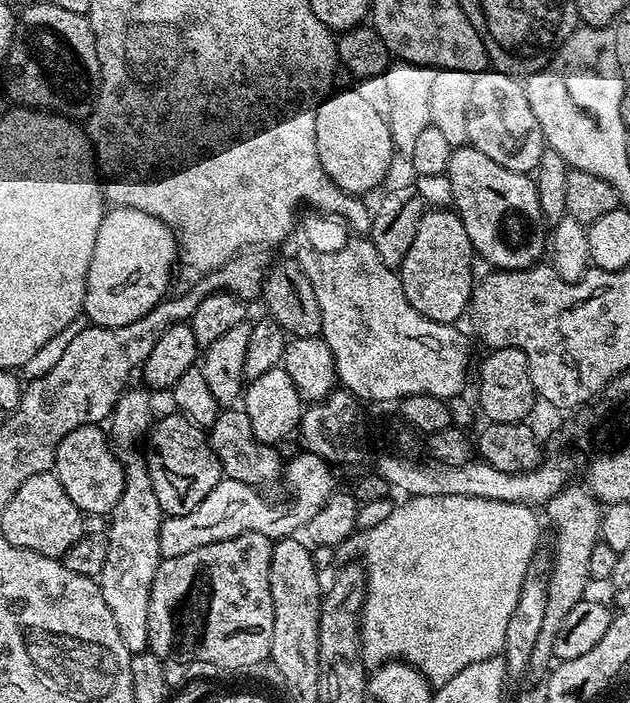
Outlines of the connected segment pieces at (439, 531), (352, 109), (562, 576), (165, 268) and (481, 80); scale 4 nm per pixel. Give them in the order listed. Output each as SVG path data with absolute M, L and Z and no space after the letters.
M413 496L403 501L405 504L397 503L392 509L390 518L386 518L386 522L378 522L378 526L367 529L363 533L364 536L360 540L360 552L362 557L362 563L364 565L364 571L366 573L366 591L364 594L364 610L360 613L360 654L364 657L364 663L369 669L375 670L380 667L381 664L387 664L392 661L400 661L406 664L411 664L412 667L419 670L428 683L433 686L439 686L450 682L450 678L454 678L454 674L458 674L458 670L466 670L466 666L471 666L474 662L482 662L486 658L497 655L504 647L504 639L506 638L507 626L510 624L512 616L515 614L515 607L519 602L519 594L522 590L523 580L527 576L529 568L531 568L534 557L536 555L536 543L540 540L540 524L536 521L536 516L531 507L527 504L511 504L510 502L498 502L497 500L491 500L490 498L478 498L474 496Z
M336 90L340 92L333 91L331 94L325 95L321 99L320 104L316 108L316 121L314 122L314 142L318 146L318 162L322 162L322 170L326 170L326 174L331 178L332 181L338 185L343 192L351 192L353 196L360 198L365 194L363 192L372 192L384 179L388 176L388 167L391 166L392 160L394 161L394 149L392 147L392 131L388 125L385 113L380 112L363 96L360 92L344 92L348 90Z
M583 483L572 484L561 488L546 505L548 520L556 531L556 561L550 564L550 575L547 577L548 597L546 598L546 616L542 621L542 630L538 633L534 645L531 667L547 669L553 663L552 651L556 645L558 634L562 630L562 622L566 614L570 614L573 606L585 595L584 587L590 584L587 563L590 552L601 539L600 522L602 505L592 495L591 488Z
M109 207L102 218L102 226L98 226L94 258L90 258L86 274L83 315L97 328L130 326L130 322L138 322L142 314L154 310L154 306L169 295L168 283L172 280L172 267L175 264L178 264L178 237L171 228L142 210Z
M485 70L477 75L474 82L474 98L468 111L468 144L486 154L486 158L494 158L498 166L506 166L506 170L525 174L535 173L546 150L546 141L538 117L530 107L530 98L526 94L524 84L517 77L495 70Z

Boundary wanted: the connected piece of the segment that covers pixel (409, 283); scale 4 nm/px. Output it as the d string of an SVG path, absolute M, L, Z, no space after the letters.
M452 210L425 211L410 252L398 269L400 285L410 306L434 322L455 325L456 319L470 308L474 287L472 260L472 243L459 215Z

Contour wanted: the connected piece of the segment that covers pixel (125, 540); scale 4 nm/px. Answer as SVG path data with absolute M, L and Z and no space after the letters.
M143 387L121 392L116 407L112 409L110 436L117 449L123 450L124 493L118 498L115 508L110 513L110 523L106 533L108 549L106 562L98 577L100 593L106 598L106 606L110 606L110 614L114 614L114 626L118 626L118 634L122 634L122 642L126 642L129 652L139 653L148 648L148 631L150 630L150 590L154 582L154 574L161 562L159 552L159 530L162 513L158 506L158 494L154 494L154 482L150 482L148 462L132 447L149 435L154 423L152 416L152 400Z

